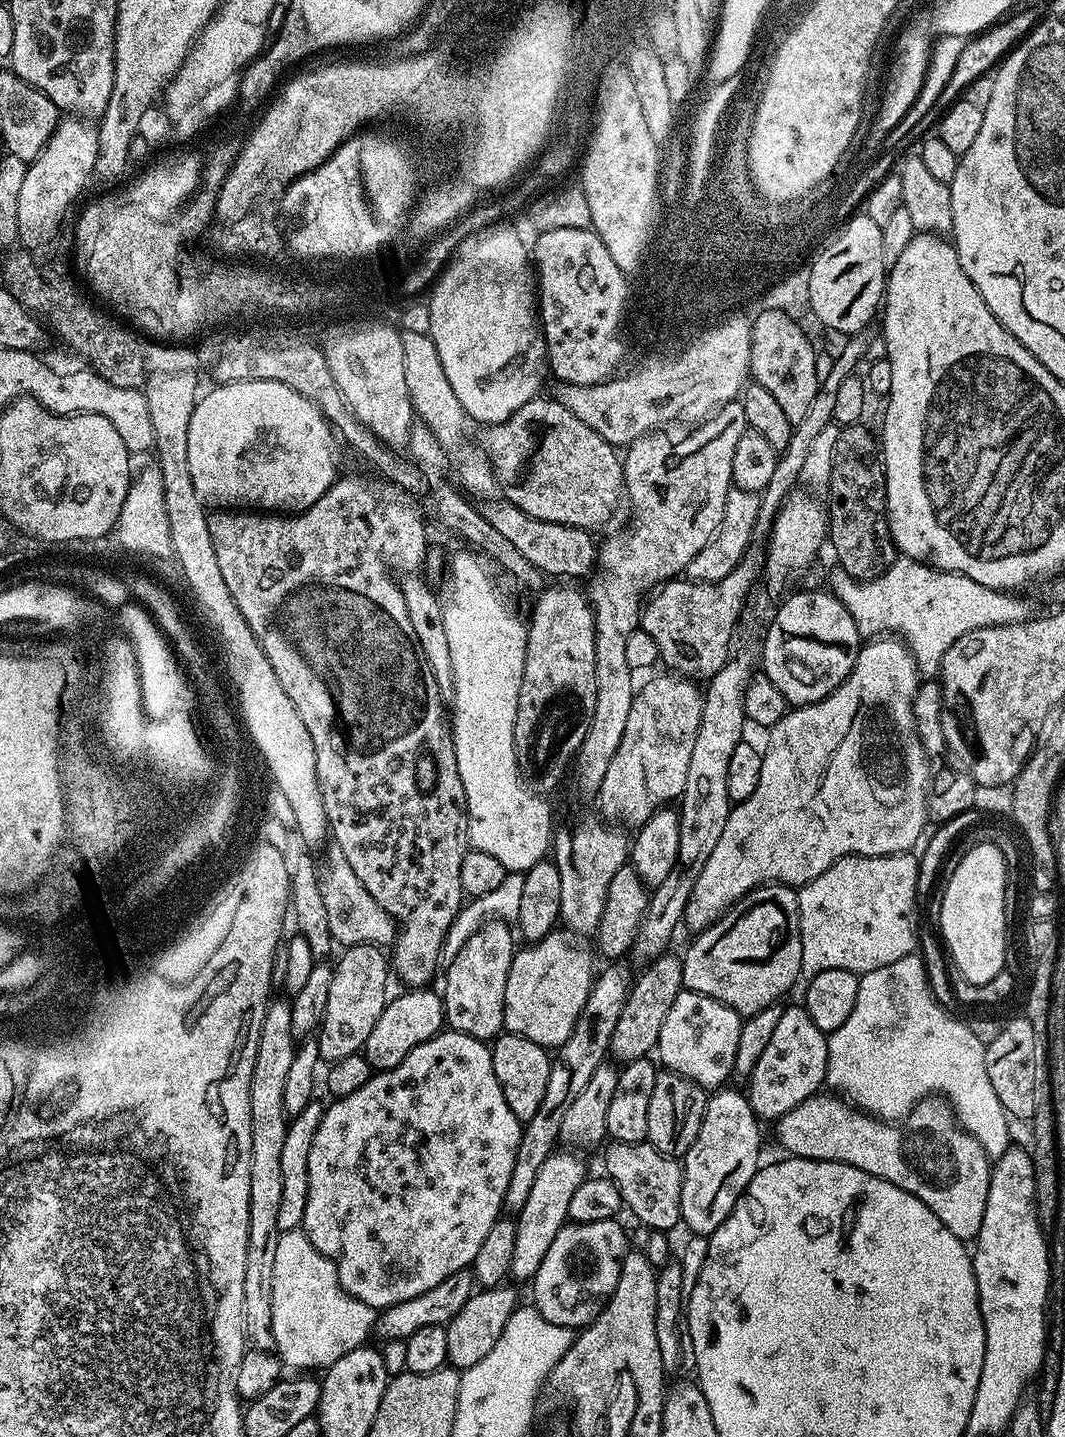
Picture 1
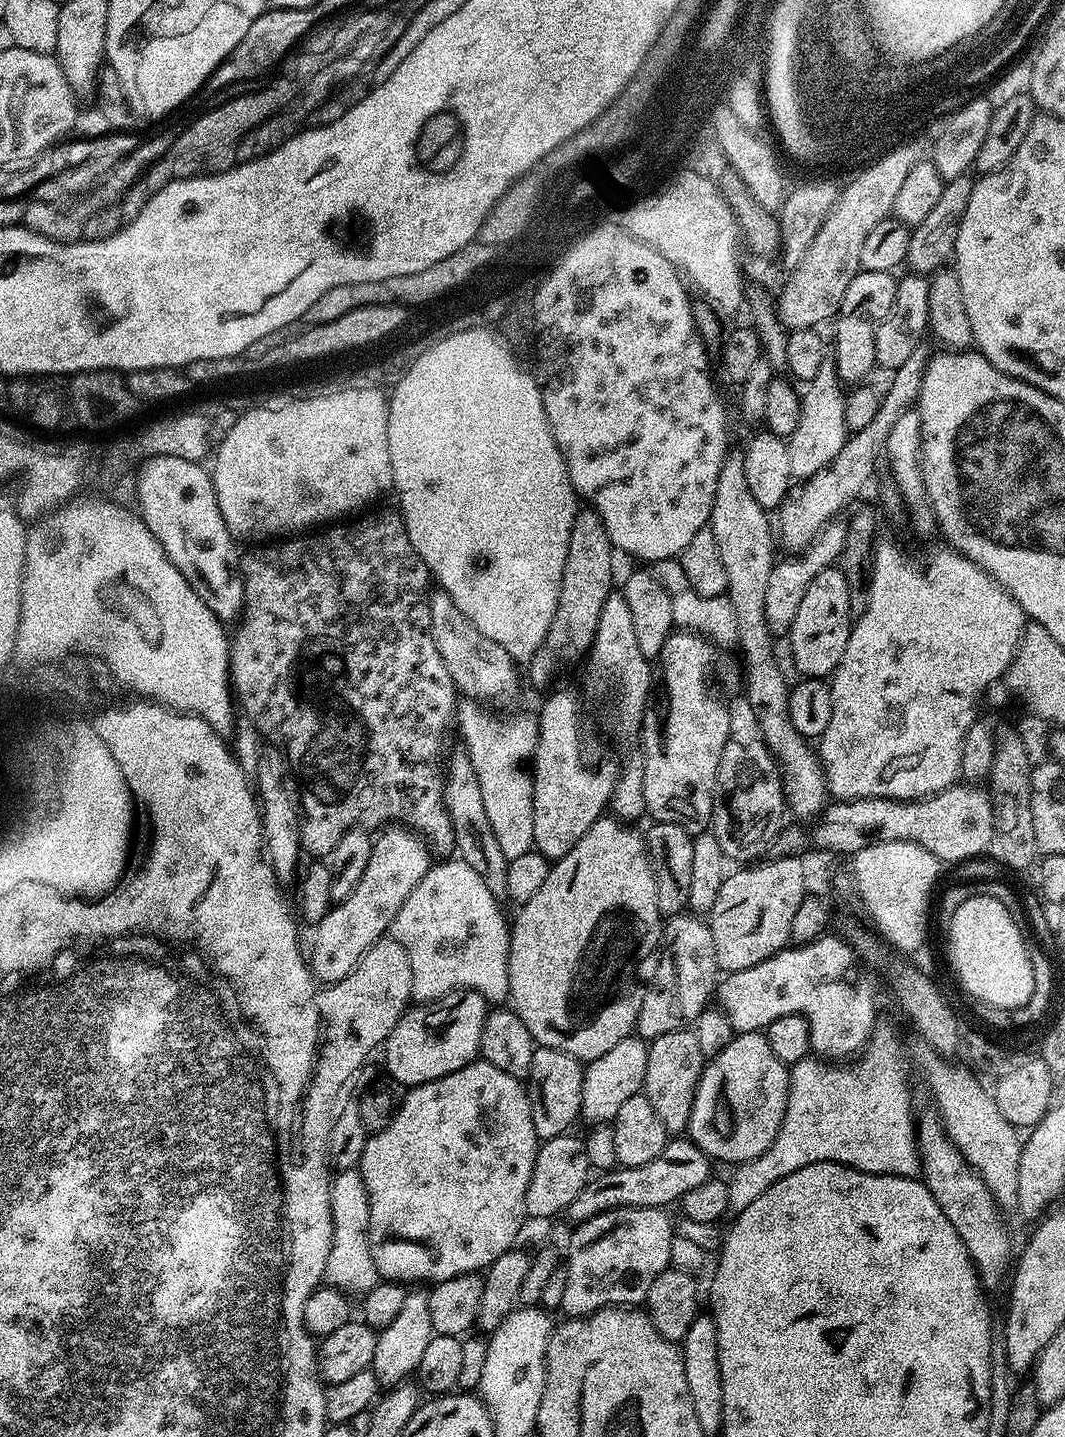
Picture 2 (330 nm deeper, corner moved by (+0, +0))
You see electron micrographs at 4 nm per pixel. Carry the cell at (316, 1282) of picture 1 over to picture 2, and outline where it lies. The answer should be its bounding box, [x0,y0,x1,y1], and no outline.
[326,1167,381,1294]

